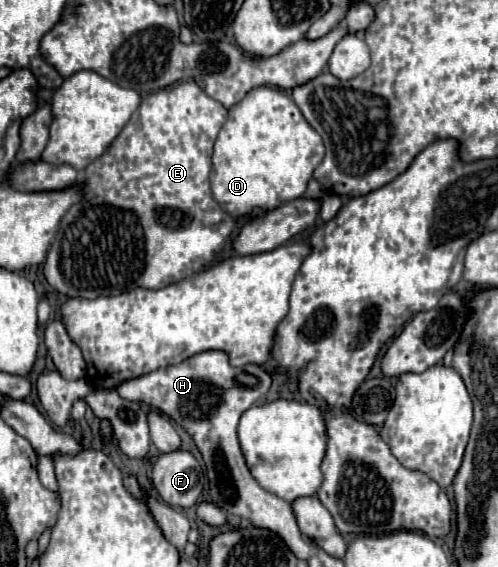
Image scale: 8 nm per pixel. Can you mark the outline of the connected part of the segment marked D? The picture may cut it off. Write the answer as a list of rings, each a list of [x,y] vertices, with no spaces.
[[[255,87],[239,103],[229,107],[229,119],[215,141],[211,171],[213,197],[235,219],[249,215],[255,207],[271,211],[305,193],[323,155],[321,137],[309,127],[293,99],[279,89]]]

